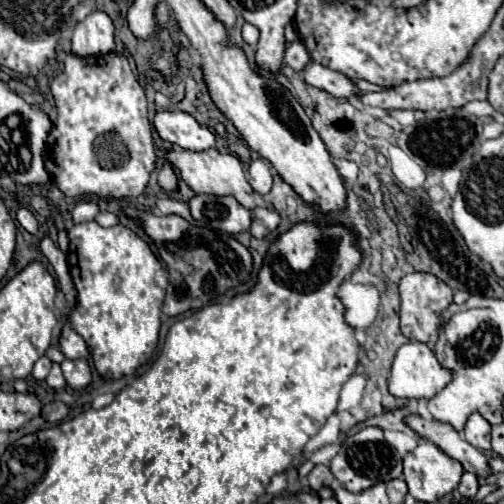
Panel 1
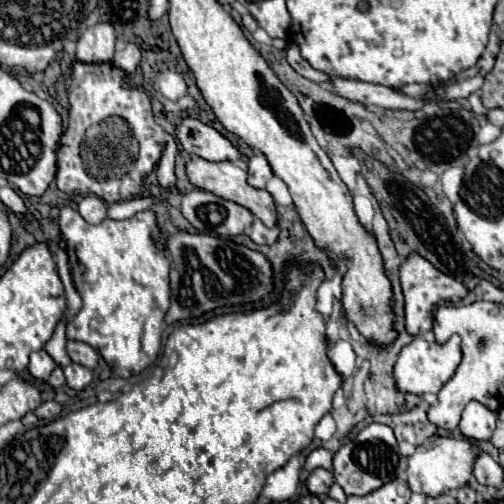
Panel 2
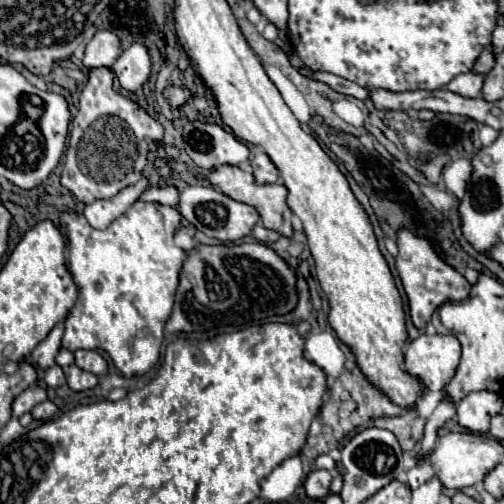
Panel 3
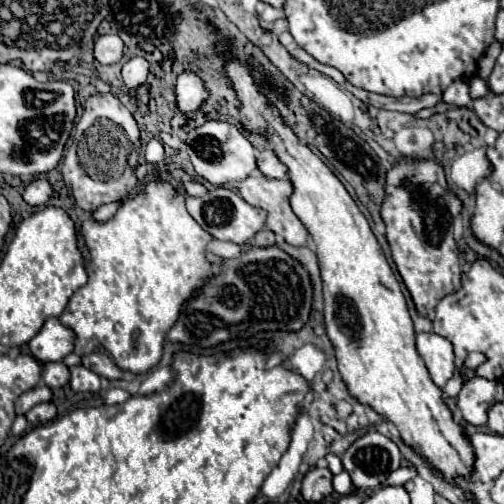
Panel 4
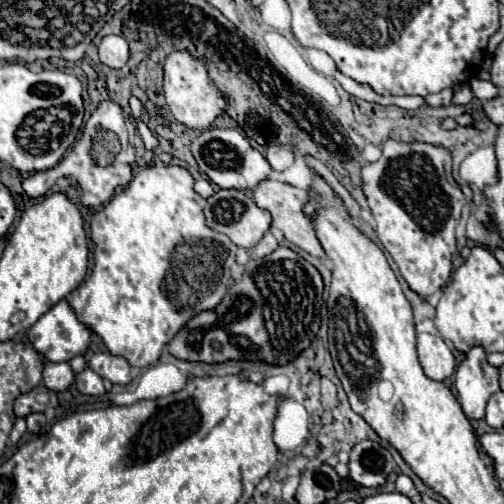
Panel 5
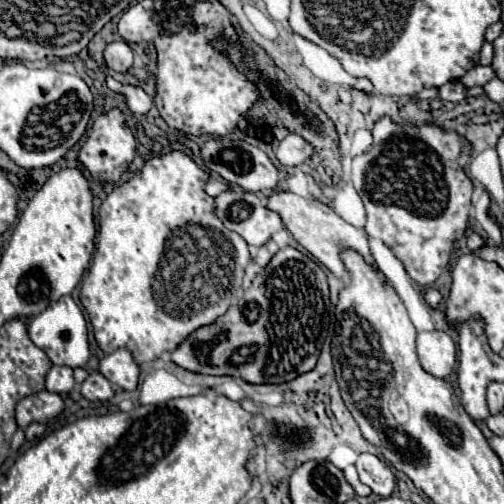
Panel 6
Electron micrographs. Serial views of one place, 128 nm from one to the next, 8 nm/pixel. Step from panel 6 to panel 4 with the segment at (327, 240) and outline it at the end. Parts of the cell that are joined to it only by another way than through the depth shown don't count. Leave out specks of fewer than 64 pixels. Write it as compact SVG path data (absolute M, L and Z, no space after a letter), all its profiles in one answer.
M254 172L236 184L236 192L252 206L268 212L266 226L292 246L306 246L308 232L290 208L290 180L268 180Z

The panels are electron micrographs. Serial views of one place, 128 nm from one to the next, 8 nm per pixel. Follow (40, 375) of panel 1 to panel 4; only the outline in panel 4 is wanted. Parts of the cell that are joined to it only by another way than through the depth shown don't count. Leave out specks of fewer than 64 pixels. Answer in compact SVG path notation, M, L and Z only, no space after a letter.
M50 318L42 326L42 330L30 340L28 348L32 356L42 364L60 362L74 348L74 334L72 330L62 326L58 318Z

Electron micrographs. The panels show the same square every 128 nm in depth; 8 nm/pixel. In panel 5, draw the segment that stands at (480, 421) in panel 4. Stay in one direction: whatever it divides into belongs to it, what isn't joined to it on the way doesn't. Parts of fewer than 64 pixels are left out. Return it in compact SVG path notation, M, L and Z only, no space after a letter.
M472 348L458 366L456 390L464 414L472 420L482 420L488 398L500 390L498 368L486 364L486 352L482 348Z

